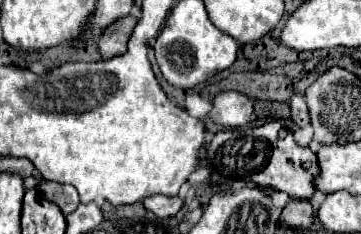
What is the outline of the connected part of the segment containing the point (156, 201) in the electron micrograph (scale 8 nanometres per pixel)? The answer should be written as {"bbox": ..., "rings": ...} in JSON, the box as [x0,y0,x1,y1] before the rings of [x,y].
{"bbox":[143,196,183,218],"rings":[[[149,196],[149,200],[143,200],[143,204],[147,210],[151,210],[159,218],[175,216],[183,206],[179,196]]]}

